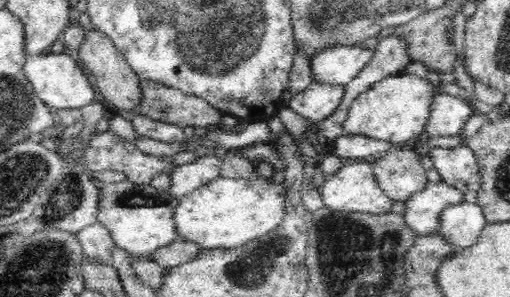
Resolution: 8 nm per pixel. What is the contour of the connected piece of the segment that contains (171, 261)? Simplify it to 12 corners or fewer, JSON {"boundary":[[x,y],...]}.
{"boundary":[[184,238],[159,249],[151,259],[174,268],[196,261],[202,243]]}

